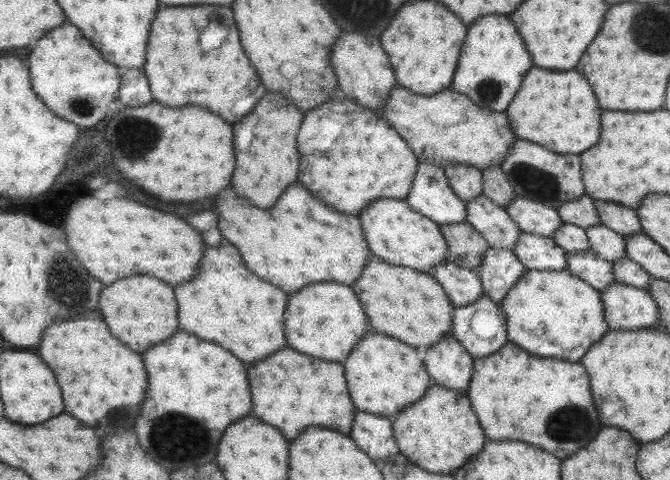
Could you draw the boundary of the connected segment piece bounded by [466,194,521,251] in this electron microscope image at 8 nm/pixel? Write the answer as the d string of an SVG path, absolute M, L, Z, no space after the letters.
M482 194L466 203L467 218L490 244L490 248L513 250L521 230L504 207Z

